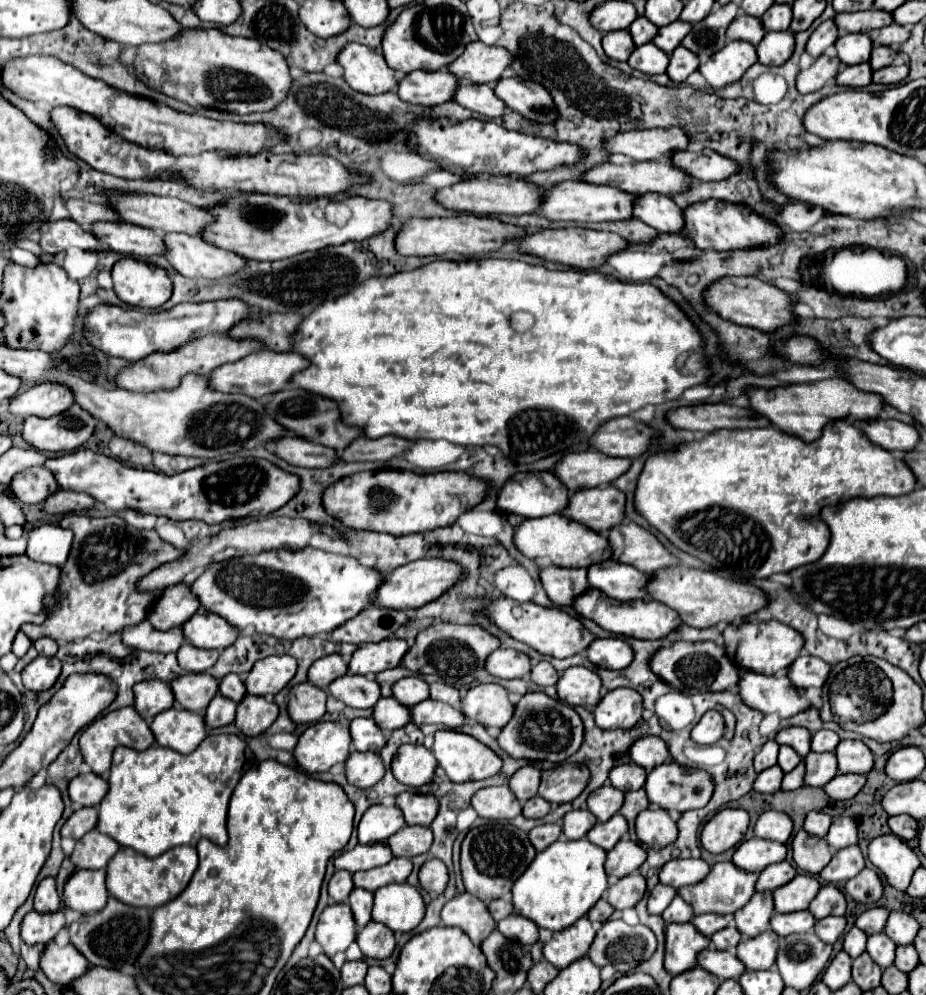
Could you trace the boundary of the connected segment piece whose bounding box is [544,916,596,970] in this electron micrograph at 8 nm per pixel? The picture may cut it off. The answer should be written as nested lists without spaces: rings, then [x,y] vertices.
[[[584,916],[584,920],[578,920],[572,928],[554,932],[552,940],[544,946],[544,958],[562,970],[586,956],[590,944],[594,942],[594,936],[596,932],[590,920]]]

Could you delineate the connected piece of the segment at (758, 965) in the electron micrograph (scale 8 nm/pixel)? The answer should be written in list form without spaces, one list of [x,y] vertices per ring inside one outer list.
[[[762,932],[760,936],[738,944],[738,958],[748,970],[768,970],[776,962],[778,942],[780,938],[776,932]]]

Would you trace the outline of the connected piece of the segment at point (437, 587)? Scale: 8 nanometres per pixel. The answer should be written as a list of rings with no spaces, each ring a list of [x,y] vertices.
[[[422,558],[408,562],[406,566],[396,568],[396,572],[388,574],[388,584],[380,588],[376,594],[376,604],[378,606],[390,606],[396,610],[416,610],[428,602],[438,600],[442,594],[446,594],[454,584],[464,580],[464,568],[452,560],[444,558]]]

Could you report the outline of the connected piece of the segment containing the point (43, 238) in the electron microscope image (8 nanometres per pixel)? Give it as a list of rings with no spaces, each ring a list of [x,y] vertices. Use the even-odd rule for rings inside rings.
[[[56,220],[52,224],[44,224],[44,228],[40,230],[40,246],[48,254],[58,254],[68,248],[82,250],[104,248],[92,232],[84,230],[74,220]]]

